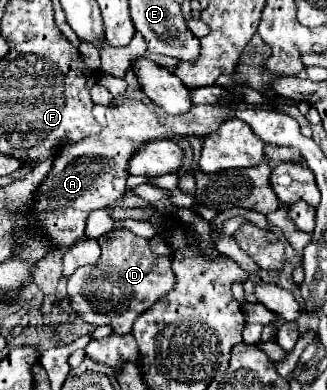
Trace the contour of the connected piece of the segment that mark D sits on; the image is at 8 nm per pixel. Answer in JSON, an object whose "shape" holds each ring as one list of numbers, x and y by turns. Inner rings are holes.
{"shape":[[100,238,102,256,96,266,78,268,68,280,74,310,88,324,110,324,114,332,128,334,134,320,174,286,170,256,152,252,144,238]]}

